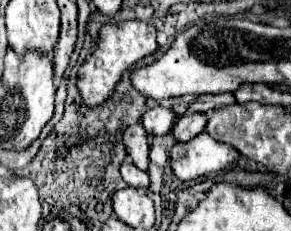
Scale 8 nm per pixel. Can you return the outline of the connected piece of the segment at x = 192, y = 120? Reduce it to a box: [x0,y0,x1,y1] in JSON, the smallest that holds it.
[172,114,206,142]

